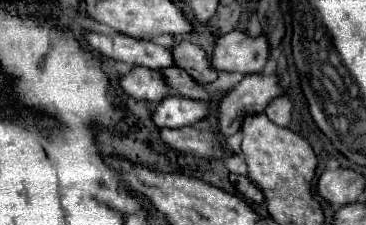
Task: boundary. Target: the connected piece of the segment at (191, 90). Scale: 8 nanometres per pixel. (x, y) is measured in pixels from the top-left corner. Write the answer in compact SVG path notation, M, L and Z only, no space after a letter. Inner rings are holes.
M173 66L171 70L161 70L169 82L169 86L179 92L181 96L185 98L193 98L193 100L203 100L203 102L209 102L211 100L211 94L199 86L185 70L181 70L179 66Z

